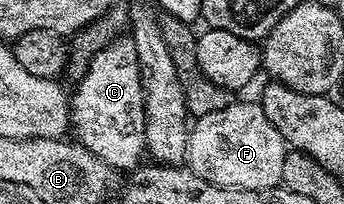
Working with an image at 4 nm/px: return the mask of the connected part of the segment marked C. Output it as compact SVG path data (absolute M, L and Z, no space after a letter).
M130 37L111 40L87 65L87 72L78 80L79 87L69 99L69 123L74 138L116 172L130 173L140 166L147 149L145 137L146 97L143 95L142 73L137 51Z

